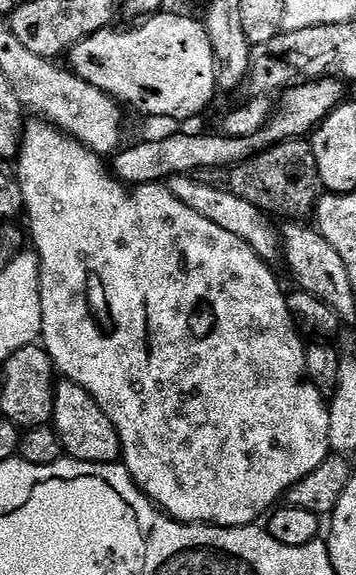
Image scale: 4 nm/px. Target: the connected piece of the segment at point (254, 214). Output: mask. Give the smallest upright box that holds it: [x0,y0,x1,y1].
[168,174,283,265]

